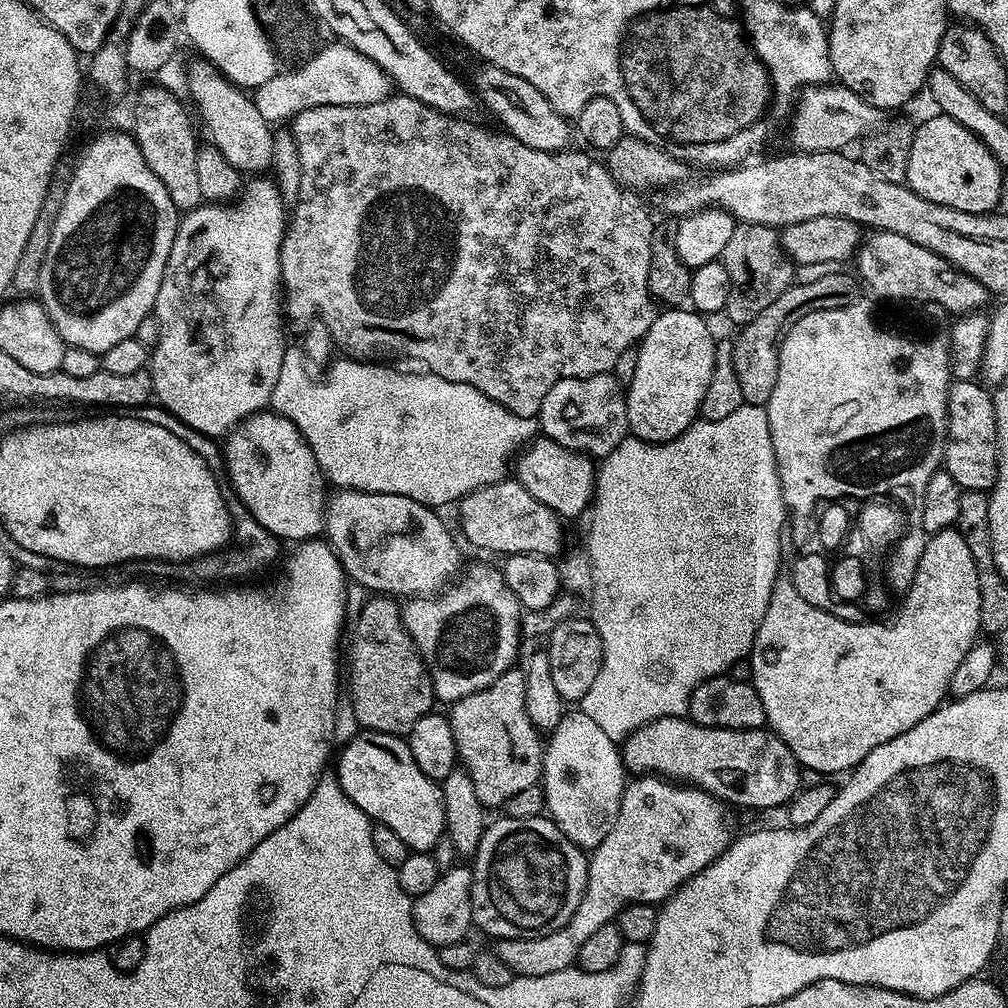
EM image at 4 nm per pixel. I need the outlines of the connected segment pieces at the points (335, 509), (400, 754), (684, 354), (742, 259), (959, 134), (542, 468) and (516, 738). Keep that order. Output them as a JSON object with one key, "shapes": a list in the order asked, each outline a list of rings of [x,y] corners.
{"shapes":[[[[342,488],[333,493],[333,496],[331,493],[327,497],[324,510],[327,543],[332,545],[340,557],[345,573],[369,593],[391,594],[396,598],[436,594],[461,571],[460,548],[455,538],[448,533],[447,526],[436,517],[439,515],[429,505],[402,494],[363,492],[353,488]]],[[[361,731],[347,741],[336,764],[335,779],[368,819],[390,826],[412,852],[431,853],[445,835],[444,793],[435,780],[426,778],[410,754],[404,736]]],[[[676,306],[671,310],[661,311],[636,348],[638,364],[633,380],[626,385],[626,414],[627,431],[637,440],[665,444],[667,440],[681,436],[700,416],[702,398],[706,398],[706,386],[710,386],[710,378],[714,374],[718,340],[717,337],[712,337],[712,332],[704,321],[707,319],[701,313],[695,310],[683,312],[684,310],[683,307]]],[[[737,223],[734,234],[730,234],[730,242],[726,242],[726,250],[722,262],[730,274],[730,294],[726,316],[736,323],[736,326],[749,324],[778,294],[792,287],[794,265],[789,260],[780,244],[780,232],[769,228],[767,224]]],[[[935,114],[920,129],[912,132],[910,158],[906,166],[906,183],[914,194],[963,212],[988,214],[1000,203],[1005,177],[994,154],[966,126],[954,118]]],[[[547,438],[533,439],[514,460],[515,479],[520,481],[520,485],[523,488],[530,490],[530,494],[534,494],[534,498],[538,498],[538,502],[550,506],[550,510],[554,510],[556,515],[561,518],[580,516],[583,512],[585,515],[589,511],[590,505],[596,495],[597,471],[597,465],[594,463],[593,457],[589,456],[588,453],[576,452],[572,448],[562,446],[558,442]]],[[[513,666],[506,674],[499,676],[486,690],[478,690],[466,698],[455,701],[451,705],[452,712],[447,713],[450,726],[454,730],[454,742],[463,771],[472,775],[474,786],[478,790],[478,798],[485,809],[492,810],[507,805],[514,794],[526,790],[538,783],[542,776],[542,736],[532,724],[530,714],[526,710],[526,694],[524,693],[524,674],[519,667]]]]}

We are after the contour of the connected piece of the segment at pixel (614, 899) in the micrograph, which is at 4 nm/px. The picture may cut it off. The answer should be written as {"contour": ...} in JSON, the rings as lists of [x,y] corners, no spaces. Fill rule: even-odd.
{"contour":[[[640,774],[629,779],[625,783],[620,812],[612,823],[612,829],[597,848],[591,849],[584,897],[582,902],[578,902],[578,910],[574,910],[566,926],[548,932],[545,936],[497,939],[494,945],[496,956],[502,958],[502,962],[506,962],[506,966],[510,966],[516,976],[554,974],[573,967],[579,961],[586,938],[590,938],[590,934],[597,932],[601,926],[613,923],[626,905],[659,905],[727,850],[734,839],[734,831],[731,822],[724,817],[724,808],[725,801],[701,788],[693,788],[691,784],[673,782],[655,774]]]}

